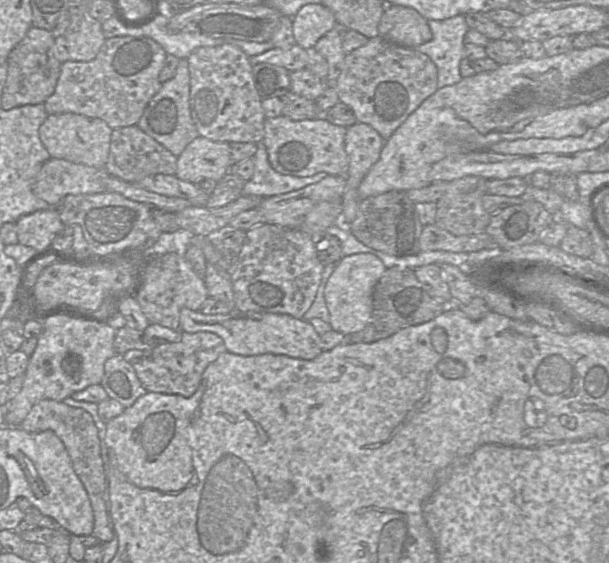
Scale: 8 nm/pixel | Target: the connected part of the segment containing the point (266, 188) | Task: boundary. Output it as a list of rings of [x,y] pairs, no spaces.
[[[257,143],[257,151],[253,156],[254,173],[249,181],[246,181],[242,189],[242,195],[259,196],[268,198],[275,195],[287,194],[306,186],[315,184],[324,179],[325,172],[317,173],[309,177],[295,177],[280,174],[275,171],[269,161],[264,143]]]

